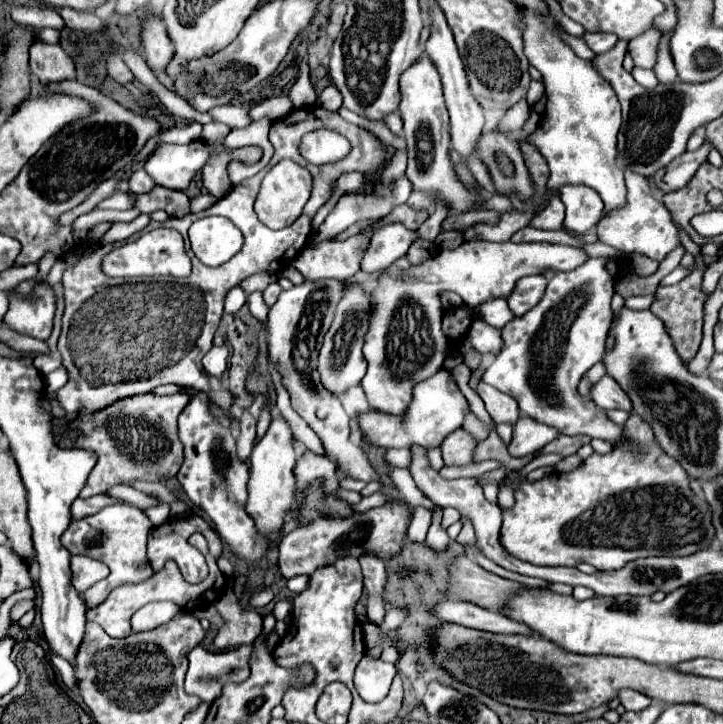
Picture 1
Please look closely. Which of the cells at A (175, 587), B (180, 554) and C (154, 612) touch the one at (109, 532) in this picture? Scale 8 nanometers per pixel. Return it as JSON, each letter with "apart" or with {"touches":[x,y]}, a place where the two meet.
{"A":{"touches":[120,585]},"B":{"touches":[146,550]},"C":"apart"}

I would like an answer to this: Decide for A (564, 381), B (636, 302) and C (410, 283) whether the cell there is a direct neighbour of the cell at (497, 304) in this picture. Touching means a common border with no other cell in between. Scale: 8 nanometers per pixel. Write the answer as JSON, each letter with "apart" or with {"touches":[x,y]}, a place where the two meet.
{"A":{"touches":[506,323]},"B":"apart","C":{"touches":[490,299]}}

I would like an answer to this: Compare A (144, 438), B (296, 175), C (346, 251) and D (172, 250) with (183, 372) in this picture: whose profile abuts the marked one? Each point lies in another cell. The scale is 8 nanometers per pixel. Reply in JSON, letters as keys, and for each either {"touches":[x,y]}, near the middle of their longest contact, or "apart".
{"A":{"touches":[108,404]},"B":{"touches":[261,183]},"C":{"touches":[297,254]},"D":{"touches":[138,276]}}

